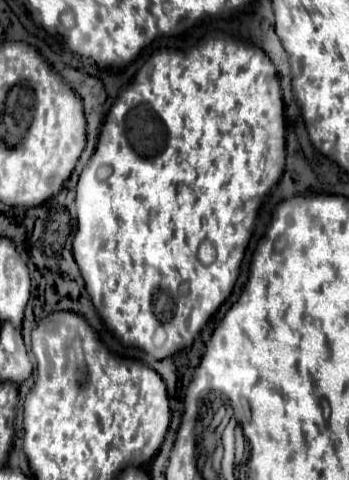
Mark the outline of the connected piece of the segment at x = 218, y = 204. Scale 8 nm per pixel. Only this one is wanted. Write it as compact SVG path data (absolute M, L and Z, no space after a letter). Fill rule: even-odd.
M207 37L184 52L172 49L156 51L141 66L141 70L135 74L131 84L125 90L121 90L119 98L111 106L111 110L105 118L105 124L103 124L103 134L99 134L95 154L91 156L87 168L81 172L79 182L77 182L77 194L75 194L77 234L73 240L73 254L81 268L81 274L85 278L85 286L93 300L93 306L97 308L97 312L101 314L105 324L117 336L121 336L121 342L125 346L139 346L151 356L165 358L165 356L175 354L181 348L187 348L193 344L195 336L205 328L207 318L231 294L233 284L239 276L239 266L245 256L245 248L251 238L257 210L259 210L263 198L271 192L271 188L281 178L283 164L285 164L283 96L281 96L281 88L279 88L277 70L261 48L257 48L253 44L245 44L241 40ZM203 240L215 240L215 246L217 246L217 260L209 266L203 266L197 258L197 250ZM159 294L169 294L169 298L173 300L173 318L169 320L171 336L161 346L155 344L155 320L159 320L155 314L155 296L159 296Z

